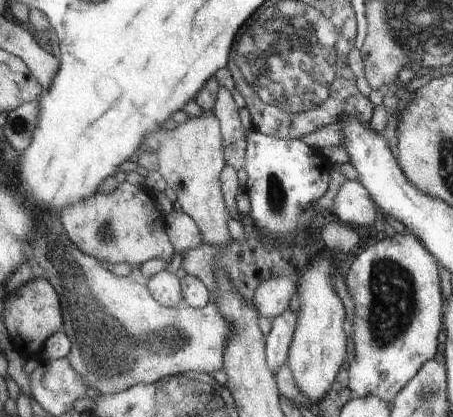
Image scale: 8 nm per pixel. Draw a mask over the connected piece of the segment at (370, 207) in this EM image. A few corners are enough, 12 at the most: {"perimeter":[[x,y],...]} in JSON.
{"perimeter":[[340,185],[329,214],[344,225],[374,225],[378,207],[366,186]]}

